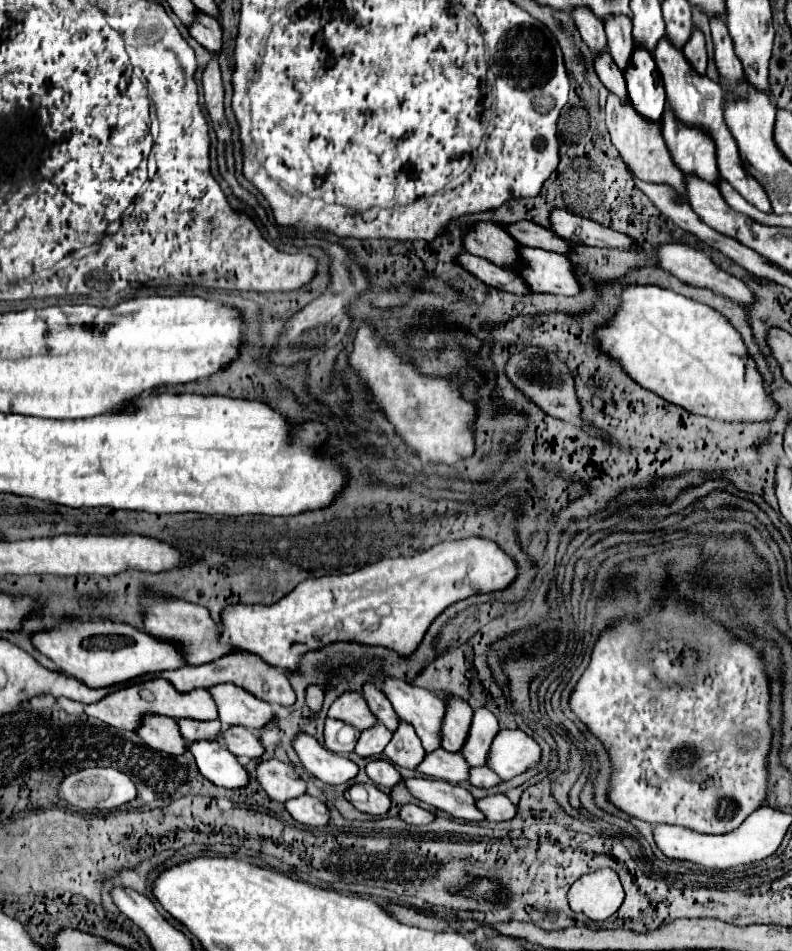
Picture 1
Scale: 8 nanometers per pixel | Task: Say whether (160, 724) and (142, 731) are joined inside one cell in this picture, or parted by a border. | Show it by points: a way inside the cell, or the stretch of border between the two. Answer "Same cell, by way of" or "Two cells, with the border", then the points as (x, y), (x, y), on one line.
Same cell, by way of (160, 739)

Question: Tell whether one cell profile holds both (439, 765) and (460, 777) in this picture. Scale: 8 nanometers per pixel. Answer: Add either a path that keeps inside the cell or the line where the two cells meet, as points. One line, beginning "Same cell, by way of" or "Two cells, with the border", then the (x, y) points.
Same cell, by way of (448, 774)

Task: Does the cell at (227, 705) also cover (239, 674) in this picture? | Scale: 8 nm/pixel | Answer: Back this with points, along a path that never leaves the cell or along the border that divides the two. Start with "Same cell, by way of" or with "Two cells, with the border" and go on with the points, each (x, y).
Two cells, with the border (208, 690), (214, 685), (234, 684), (249, 691), (258, 699), (270, 702), (274, 706)

